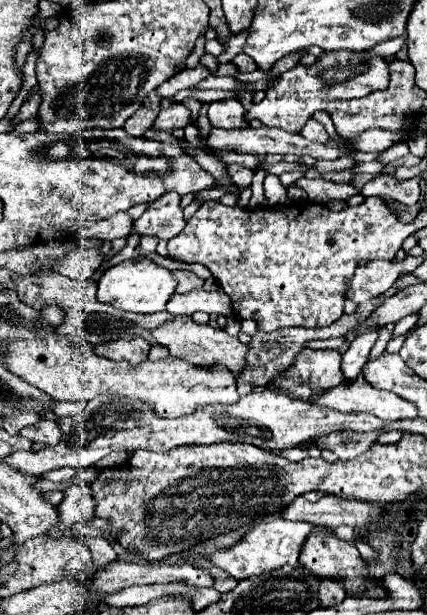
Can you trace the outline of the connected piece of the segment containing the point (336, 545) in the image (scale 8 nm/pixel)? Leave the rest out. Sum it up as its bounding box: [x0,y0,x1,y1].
[300,527,388,599]

